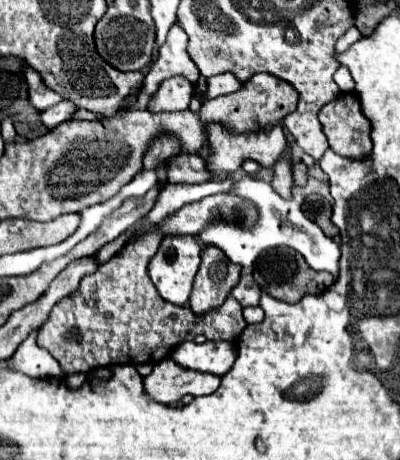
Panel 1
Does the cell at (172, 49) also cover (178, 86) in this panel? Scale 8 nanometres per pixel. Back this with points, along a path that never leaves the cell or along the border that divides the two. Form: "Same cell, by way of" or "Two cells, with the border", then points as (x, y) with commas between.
Two cells, with the border (150, 98), (154, 96), (161, 80), (165, 78), (169, 79), (170, 77), (176, 77), (176, 75), (183, 75), (190, 82), (193, 82)

